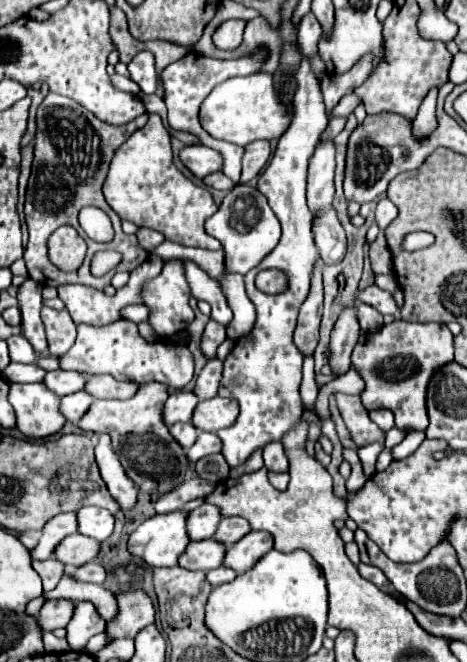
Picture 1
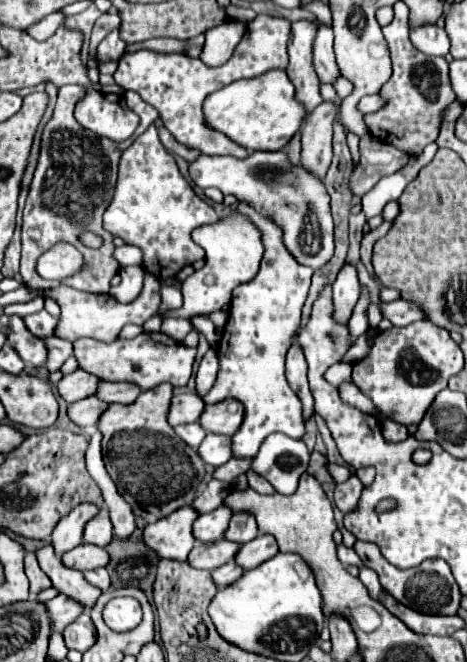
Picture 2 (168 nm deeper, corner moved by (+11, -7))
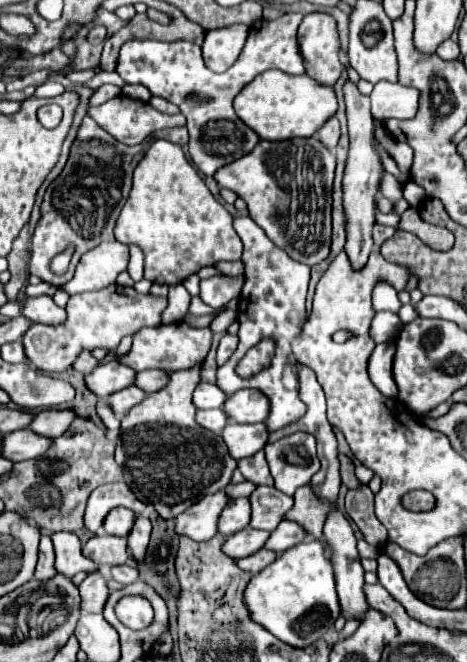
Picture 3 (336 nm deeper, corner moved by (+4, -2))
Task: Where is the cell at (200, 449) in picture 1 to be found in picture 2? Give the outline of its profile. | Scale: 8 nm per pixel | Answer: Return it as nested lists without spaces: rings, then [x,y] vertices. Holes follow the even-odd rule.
[[[209,433],[209,435],[205,437],[205,443],[201,443],[201,447],[199,447],[199,455],[201,455],[203,461],[205,461],[207,465],[211,465],[211,467],[221,467],[221,465],[225,465],[225,463],[233,457],[231,437]]]

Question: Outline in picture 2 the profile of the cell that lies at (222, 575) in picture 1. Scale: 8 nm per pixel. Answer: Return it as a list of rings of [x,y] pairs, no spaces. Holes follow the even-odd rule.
[[[229,561],[229,563],[221,565],[219,569],[211,571],[211,575],[213,575],[213,579],[215,579],[217,587],[231,585],[231,583],[233,583],[233,581],[237,581],[243,573],[245,573],[245,569],[243,569],[243,567],[239,567],[235,561]]]

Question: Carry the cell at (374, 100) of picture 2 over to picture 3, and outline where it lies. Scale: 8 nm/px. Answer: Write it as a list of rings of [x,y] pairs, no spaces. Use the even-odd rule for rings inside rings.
[[[378,82],[370,94],[372,116],[378,122],[386,118],[412,118],[419,106],[419,91],[416,88],[402,86],[398,82]]]

